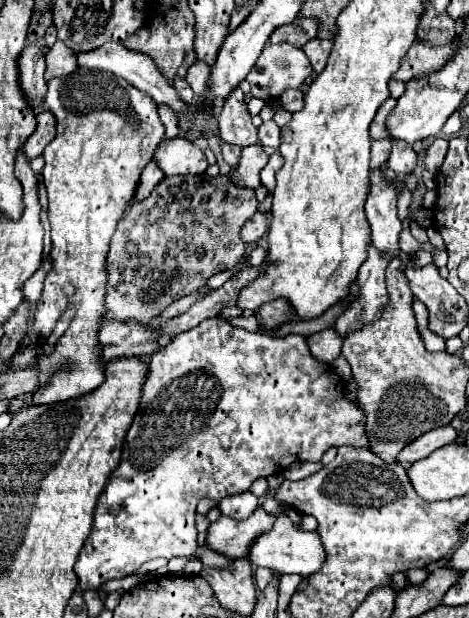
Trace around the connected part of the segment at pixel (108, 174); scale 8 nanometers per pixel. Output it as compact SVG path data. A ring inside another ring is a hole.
M79 67L71 75L51 79L45 107L57 119L57 137L45 147L43 159L43 183L49 195L49 223L53 237L51 261L53 267L43 281L43 295L35 307L33 317L33 333L37 341L43 345L51 335L55 323L67 309L67 305L75 307L75 317L65 333L55 345L51 355L39 353L39 389L33 393L33 405L53 405L73 397L83 397L95 391L105 381L105 361L101 357L99 329L105 315L105 281L107 281L107 253L109 241L117 229L127 207L133 203L133 195L137 189L137 181L141 177L141 169L151 161L157 145L161 143L165 129L157 117L157 105L153 99L143 95L139 89L129 85L125 79L111 75L107 71L93 71ZM73 285L71 293L65 293L63 287Z

